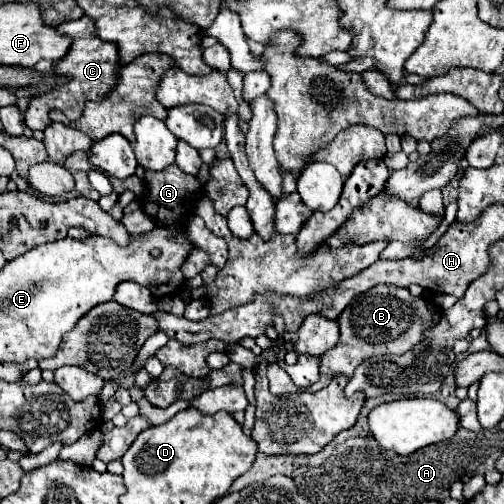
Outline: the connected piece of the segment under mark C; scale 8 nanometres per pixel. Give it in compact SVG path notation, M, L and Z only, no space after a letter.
M81 17L77 21L61 23L57 27L57 31L61 35L69 35L73 39L67 55L63 59L59 59L53 67L55 77L67 77L67 81L63 85L55 85L51 91L33 95L29 99L29 105L27 105L27 111L25 111L25 121L27 121L29 129L45 129L49 125L49 111L53 111L53 109L65 113L67 119L77 121L83 113L83 107L85 107L87 99L89 101L99 101L115 85L115 75L117 75L117 69L119 69L117 47L115 47L115 43L105 43L97 37L95 25L89 17Z

